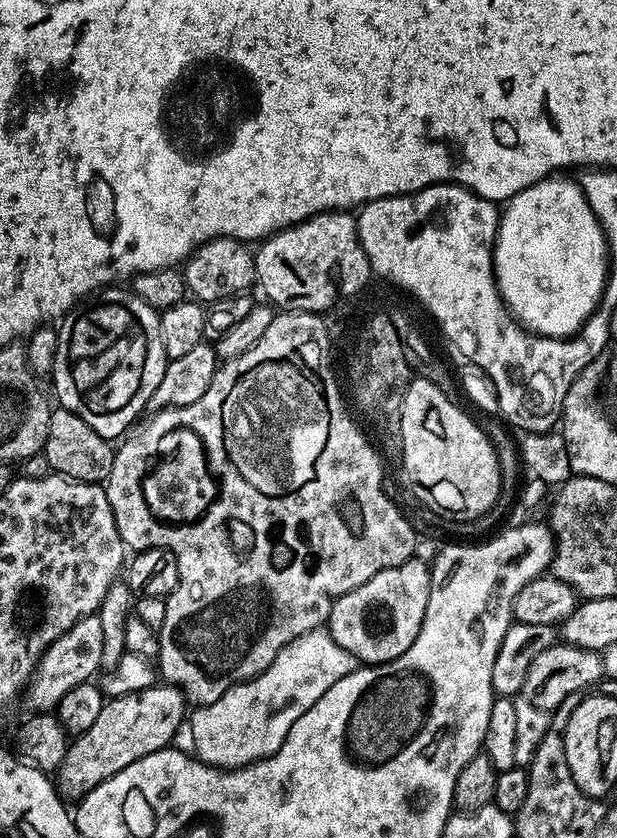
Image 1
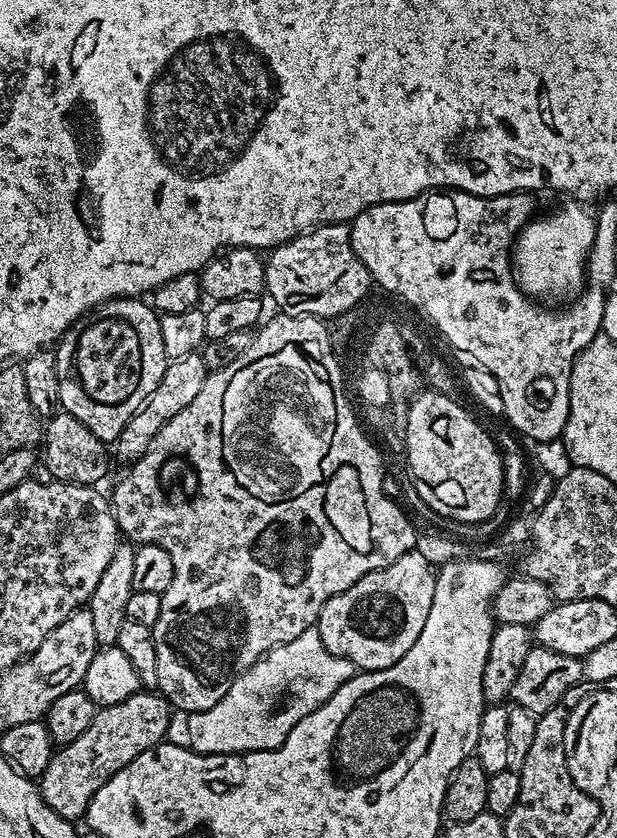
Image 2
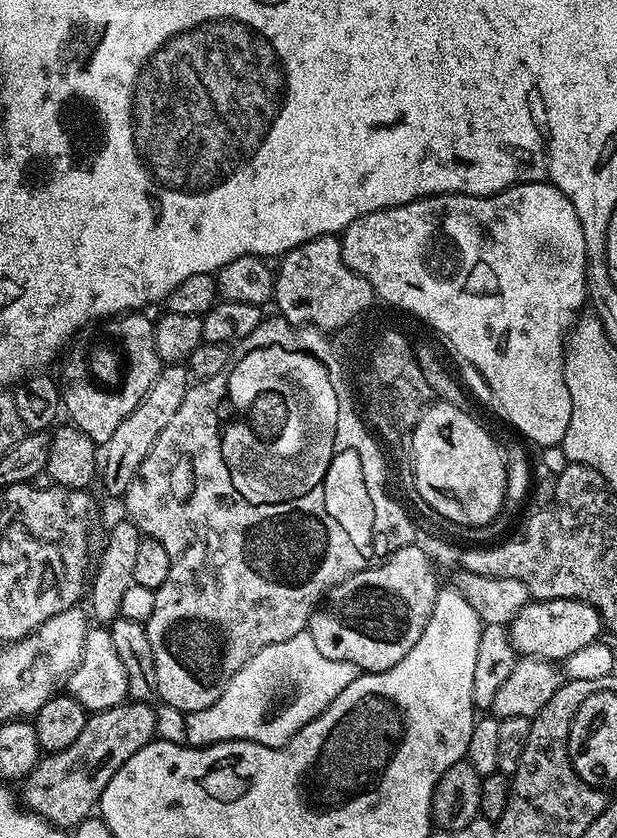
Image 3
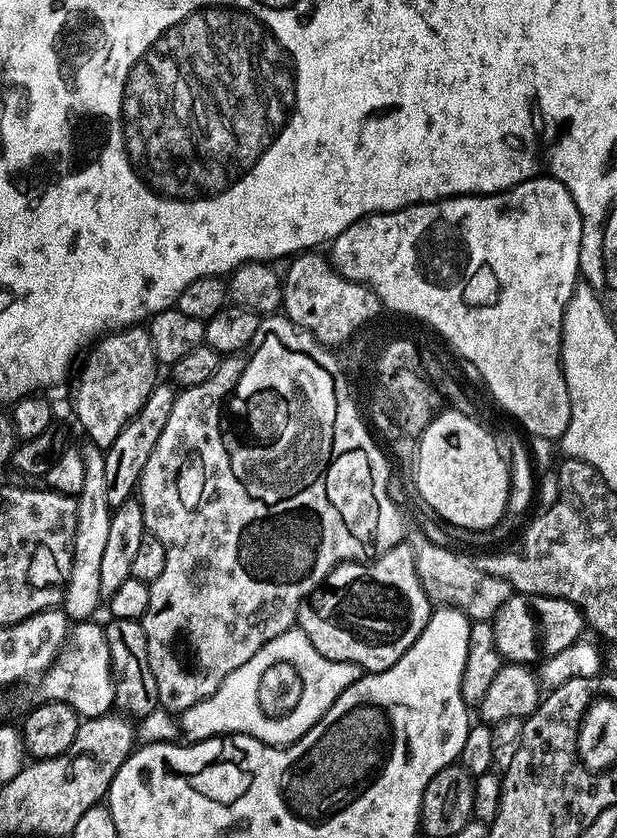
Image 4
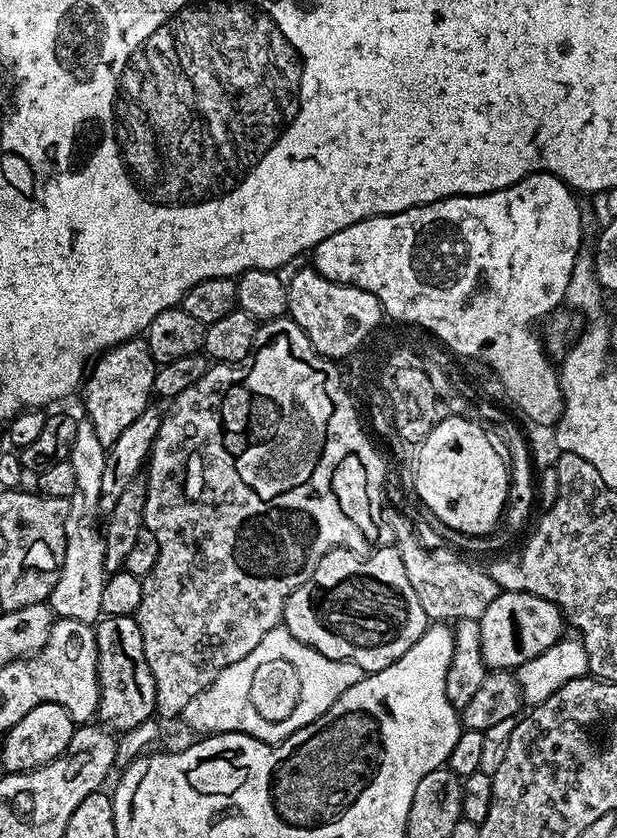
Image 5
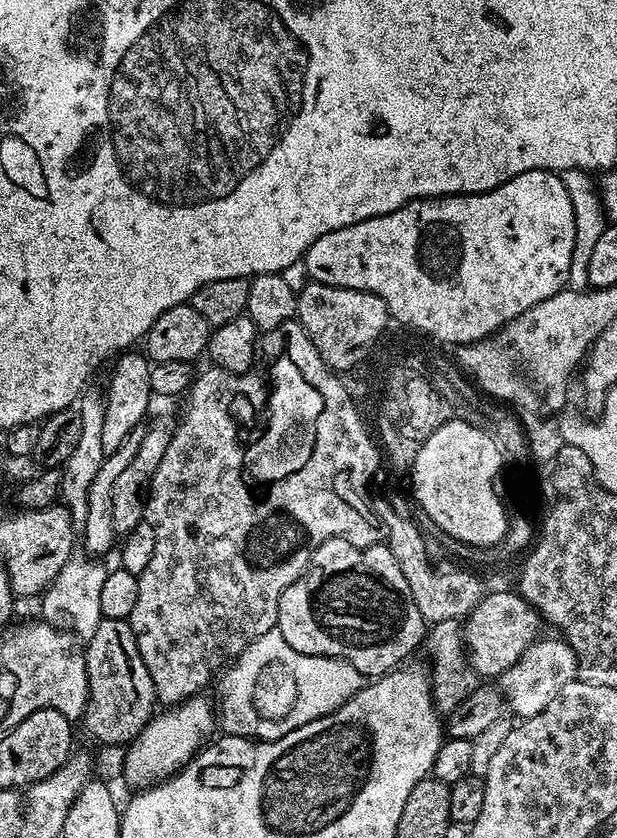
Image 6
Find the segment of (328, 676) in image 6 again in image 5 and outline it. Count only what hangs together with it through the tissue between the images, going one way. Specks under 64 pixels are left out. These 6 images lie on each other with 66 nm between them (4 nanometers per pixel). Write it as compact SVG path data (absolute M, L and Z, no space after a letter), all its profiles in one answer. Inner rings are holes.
M281 626L270 630L270 634L266 634L266 638L262 638L262 642L258 642L258 646L254 646L254 650L250 650L250 654L242 658L242 662L226 666L226 670L222 670L222 674L214 678L209 688L202 690L198 698L193 698L180 711L179 719L184 720L186 727L200 732L196 734L241 732L256 740L265 740L267 744L279 744L290 734L302 730L307 724L326 714L326 710L330 710L330 706L334 706L334 702L338 702L338 698L342 698L342 694L346 694L346 690L364 679L365 675L354 662L326 658L318 654L318 650L298 642L298 638L294 638L288 628Z

